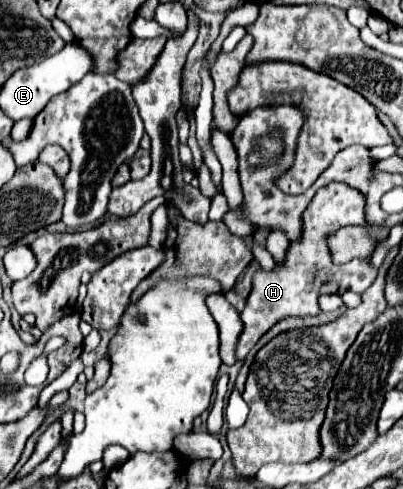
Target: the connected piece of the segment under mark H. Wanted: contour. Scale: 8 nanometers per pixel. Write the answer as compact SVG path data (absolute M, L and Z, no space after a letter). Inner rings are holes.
M331 182L317 190L315 198L303 212L303 234L299 242L291 242L287 248L287 258L283 264L275 262L273 270L257 270L253 276L253 288L249 292L247 304L241 312L241 320L245 324L243 334L237 342L237 360L245 360L249 350L257 344L257 340L269 332L279 320L289 316L317 316L319 296L321 294L343 294L347 290L365 292L377 276L377 268L371 264L371 256L353 258L345 264L335 264L331 258L331 250L327 246L327 238L345 226L333 224L335 220L343 222L361 222L365 220L365 196L361 190L351 188L345 182Z

